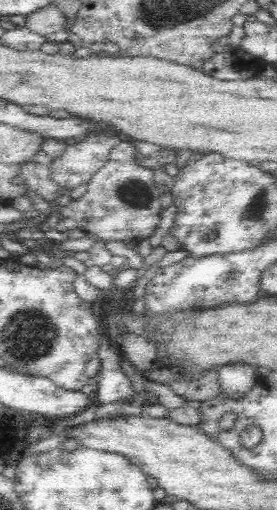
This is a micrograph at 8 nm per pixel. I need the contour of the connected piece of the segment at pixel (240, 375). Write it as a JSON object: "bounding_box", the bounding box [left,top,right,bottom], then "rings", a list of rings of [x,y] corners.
{"bounding_box":[217,364,258,400],"rings":[[[227,364],[227,366],[221,366],[217,370],[219,370],[219,388],[225,395],[235,400],[243,397],[251,389],[258,375],[247,364]]]}

